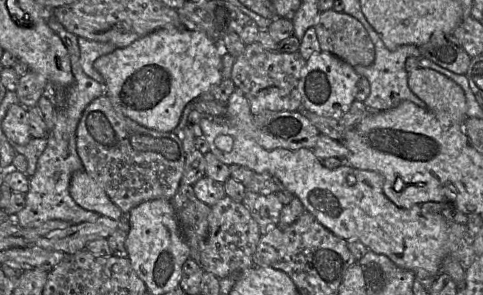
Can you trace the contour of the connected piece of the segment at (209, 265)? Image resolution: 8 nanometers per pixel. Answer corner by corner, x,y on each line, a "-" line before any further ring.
227,195
211,206
208,217
209,231
198,264
206,273
225,278
253,266
253,255
261,233
258,224
242,203
235,202

